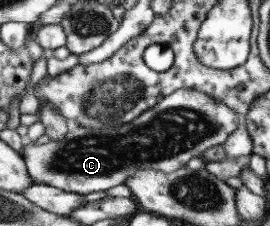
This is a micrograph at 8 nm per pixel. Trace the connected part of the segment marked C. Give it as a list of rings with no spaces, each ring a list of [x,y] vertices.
[[[179,89],[135,120],[118,127],[87,128],[66,121],[68,131],[62,138],[41,145],[27,145],[22,157],[34,183],[85,195],[125,184],[136,170],[175,172],[208,148],[222,145],[241,122],[234,110],[209,94]]]

